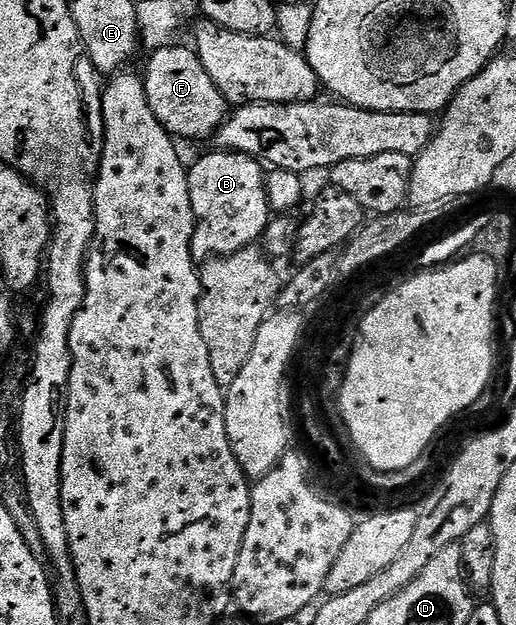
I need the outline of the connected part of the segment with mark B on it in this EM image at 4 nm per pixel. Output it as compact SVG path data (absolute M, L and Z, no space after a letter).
M212 150L188 165L189 193L193 207L193 258L204 262L215 256L230 256L256 245L271 219L265 189L266 169L247 154Z

